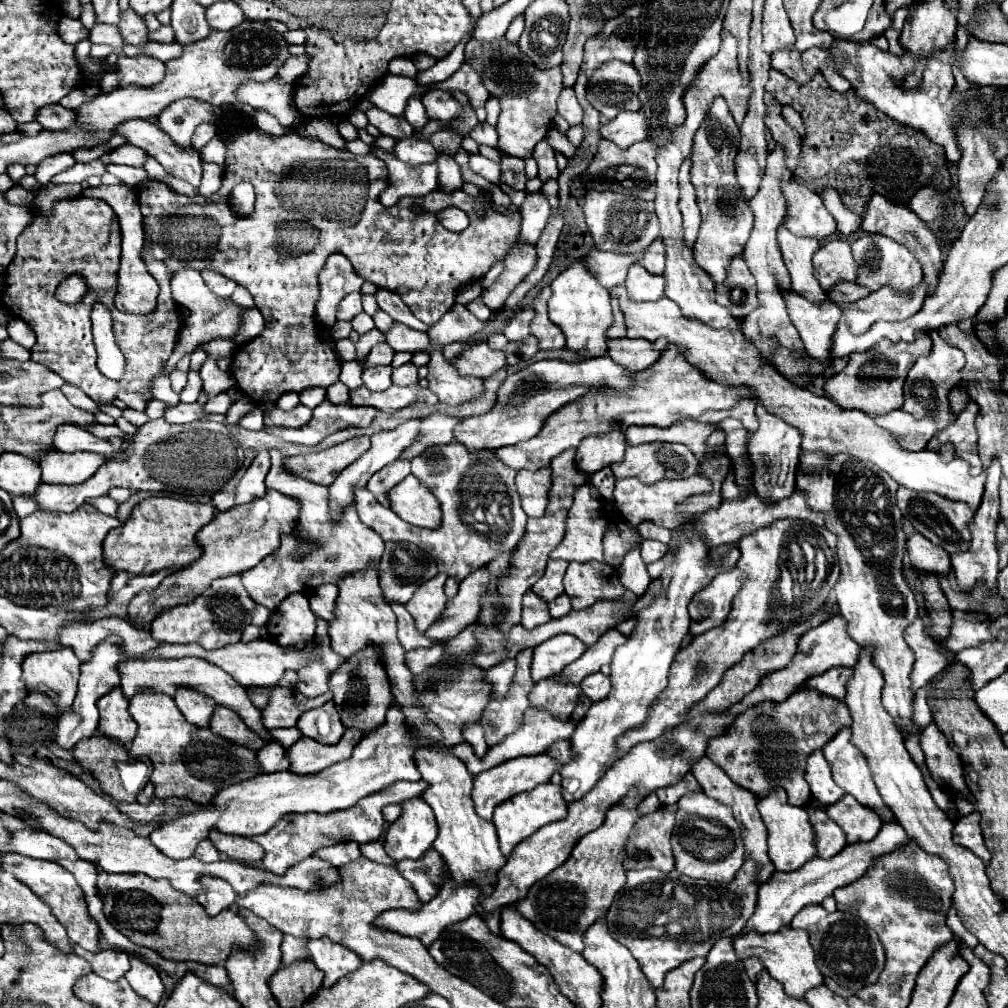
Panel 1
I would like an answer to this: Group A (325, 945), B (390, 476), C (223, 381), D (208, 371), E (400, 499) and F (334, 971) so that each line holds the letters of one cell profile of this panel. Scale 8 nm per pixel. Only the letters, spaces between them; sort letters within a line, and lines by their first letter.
A F
B
C D
E

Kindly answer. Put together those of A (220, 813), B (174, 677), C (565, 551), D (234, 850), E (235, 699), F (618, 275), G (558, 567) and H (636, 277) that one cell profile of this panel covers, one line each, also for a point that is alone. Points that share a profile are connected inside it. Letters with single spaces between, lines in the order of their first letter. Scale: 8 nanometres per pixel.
A
B E
C
D
F
G
H

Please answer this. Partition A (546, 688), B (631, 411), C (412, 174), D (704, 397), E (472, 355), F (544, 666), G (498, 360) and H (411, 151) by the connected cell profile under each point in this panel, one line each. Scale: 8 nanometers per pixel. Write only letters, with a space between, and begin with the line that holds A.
A
B D
C
E G
F
H

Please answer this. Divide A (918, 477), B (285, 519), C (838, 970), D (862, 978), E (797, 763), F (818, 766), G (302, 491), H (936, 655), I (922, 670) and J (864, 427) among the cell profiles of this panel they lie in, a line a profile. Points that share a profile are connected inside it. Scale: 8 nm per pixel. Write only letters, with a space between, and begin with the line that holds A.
A J
B
C D
E
F
G
H I

